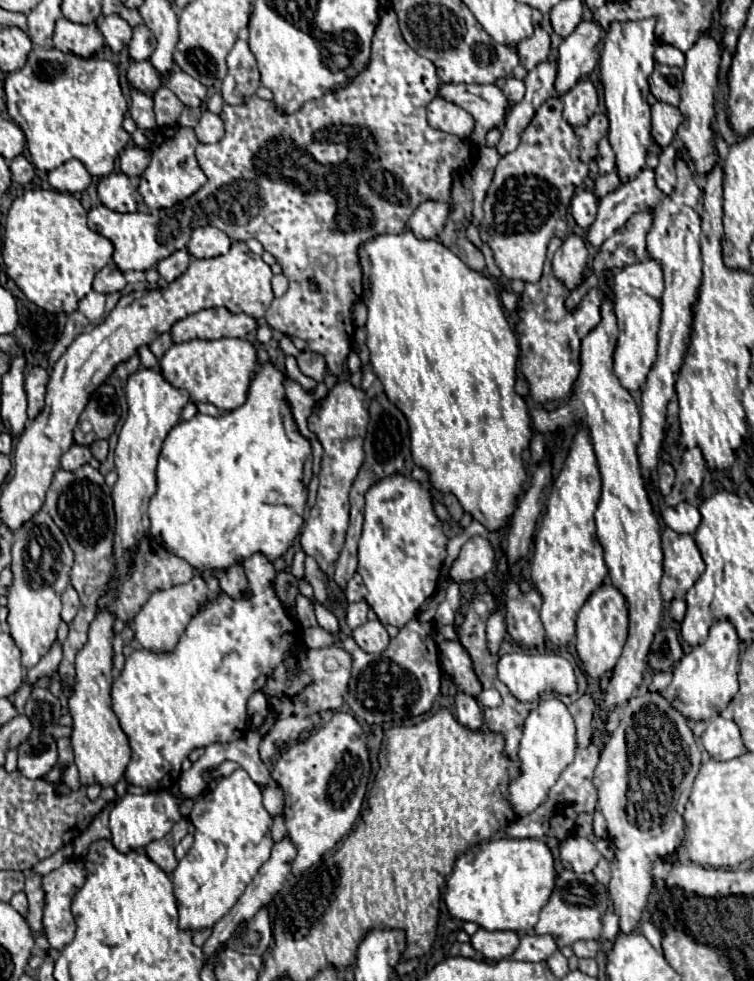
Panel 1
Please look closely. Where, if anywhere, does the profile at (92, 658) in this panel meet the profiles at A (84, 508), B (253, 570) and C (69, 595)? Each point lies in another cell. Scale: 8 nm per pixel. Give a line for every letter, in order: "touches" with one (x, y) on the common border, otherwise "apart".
A: touches (87, 637)
B: touches (120, 726)
C: apart

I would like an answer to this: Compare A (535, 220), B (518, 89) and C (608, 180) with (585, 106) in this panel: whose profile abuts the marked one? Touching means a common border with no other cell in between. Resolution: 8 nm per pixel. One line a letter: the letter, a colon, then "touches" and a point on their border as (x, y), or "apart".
A: touches (562, 115)
B: apart
C: apart

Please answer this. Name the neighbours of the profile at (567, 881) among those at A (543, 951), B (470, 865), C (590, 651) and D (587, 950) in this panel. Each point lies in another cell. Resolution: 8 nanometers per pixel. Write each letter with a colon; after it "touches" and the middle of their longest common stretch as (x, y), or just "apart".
A: touches (548, 934)
B: touches (548, 899)
C: apart
D: touches (584, 939)

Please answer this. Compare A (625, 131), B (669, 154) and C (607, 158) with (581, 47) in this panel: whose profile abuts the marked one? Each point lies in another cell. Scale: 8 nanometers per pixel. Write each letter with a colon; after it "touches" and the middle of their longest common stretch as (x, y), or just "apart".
A: touches (599, 56)
B: apart
C: apart

